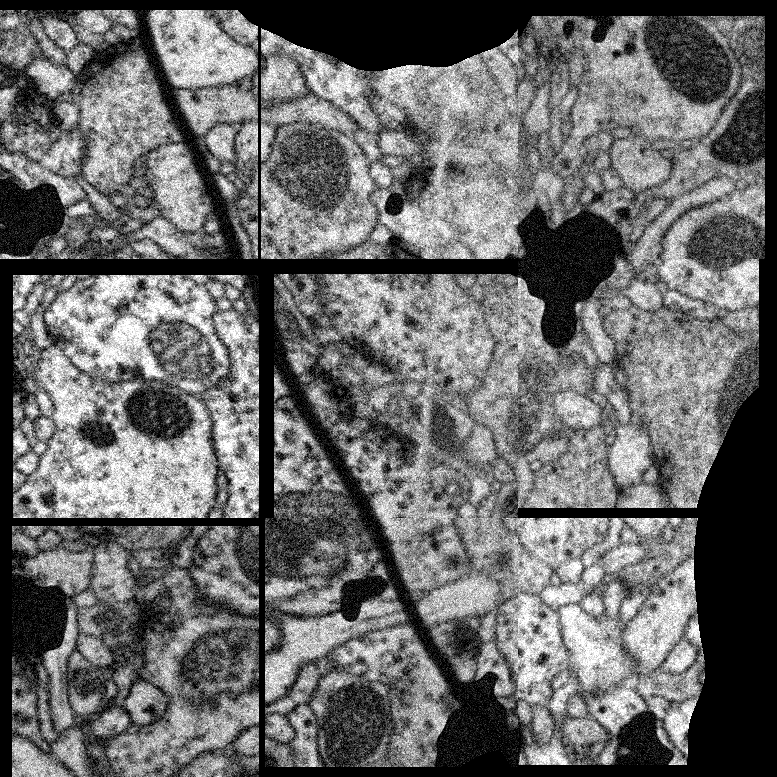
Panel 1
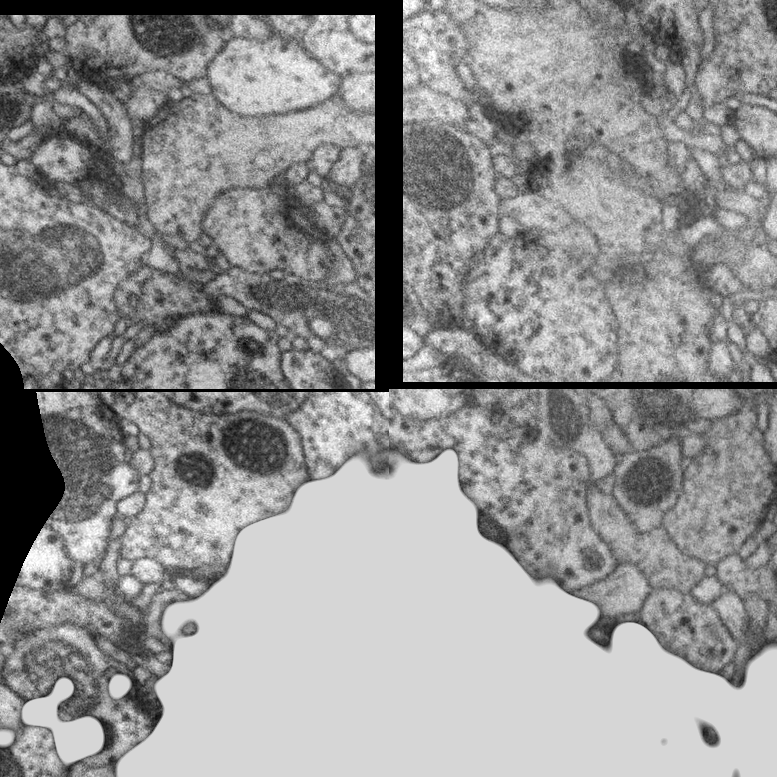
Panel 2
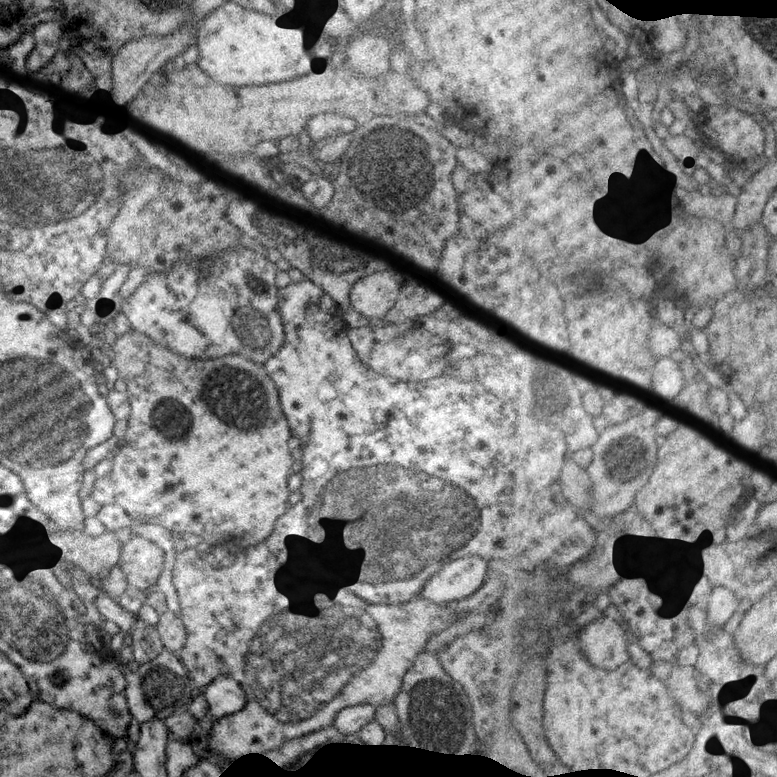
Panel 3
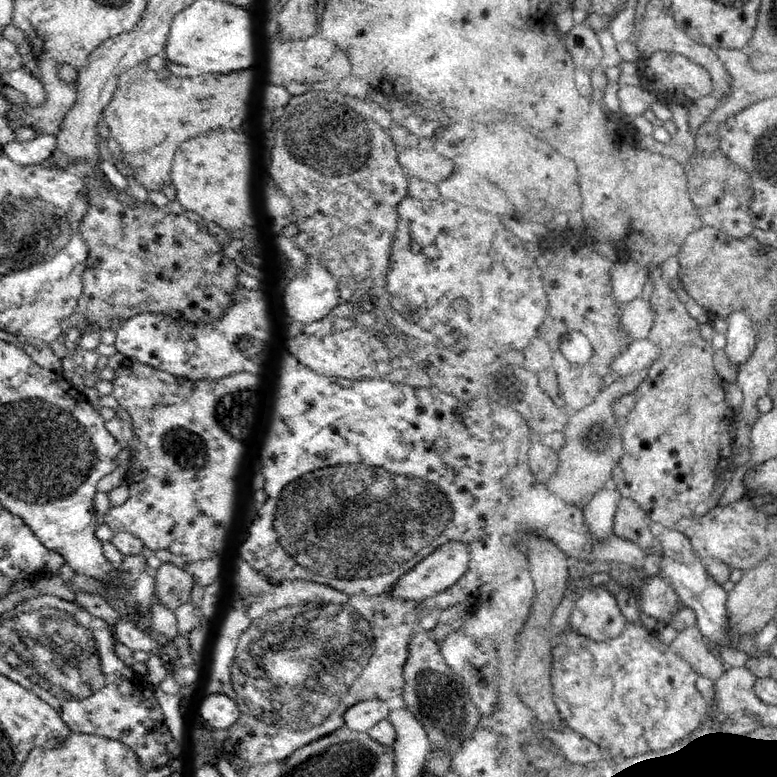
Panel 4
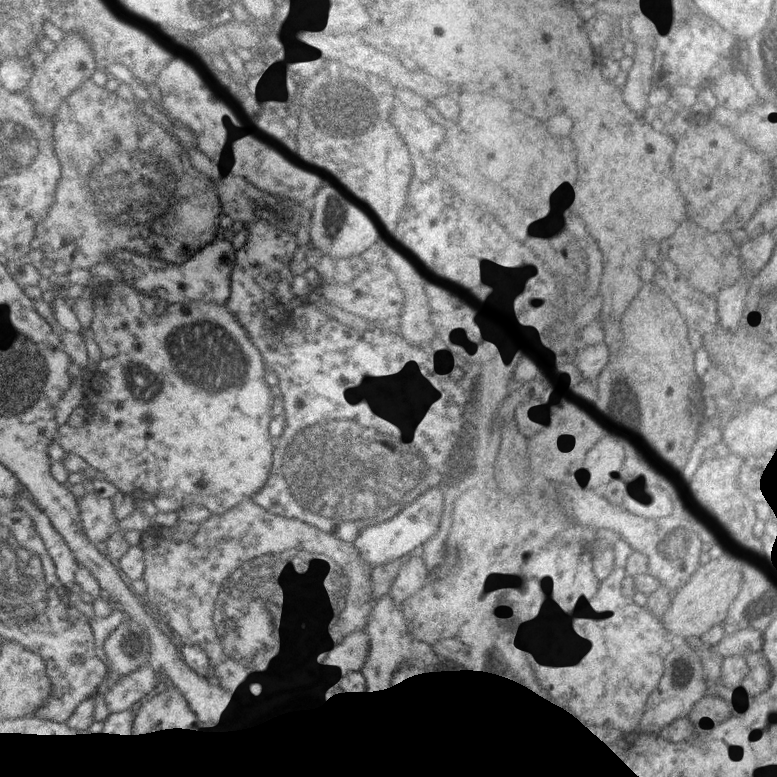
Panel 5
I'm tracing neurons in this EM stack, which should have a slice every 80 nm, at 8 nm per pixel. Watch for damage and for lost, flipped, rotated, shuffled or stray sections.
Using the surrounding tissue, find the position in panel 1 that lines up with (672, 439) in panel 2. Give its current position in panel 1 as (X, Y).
(521, 444)

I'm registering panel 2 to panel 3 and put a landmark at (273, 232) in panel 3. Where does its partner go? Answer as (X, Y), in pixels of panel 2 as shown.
(268, 305)

